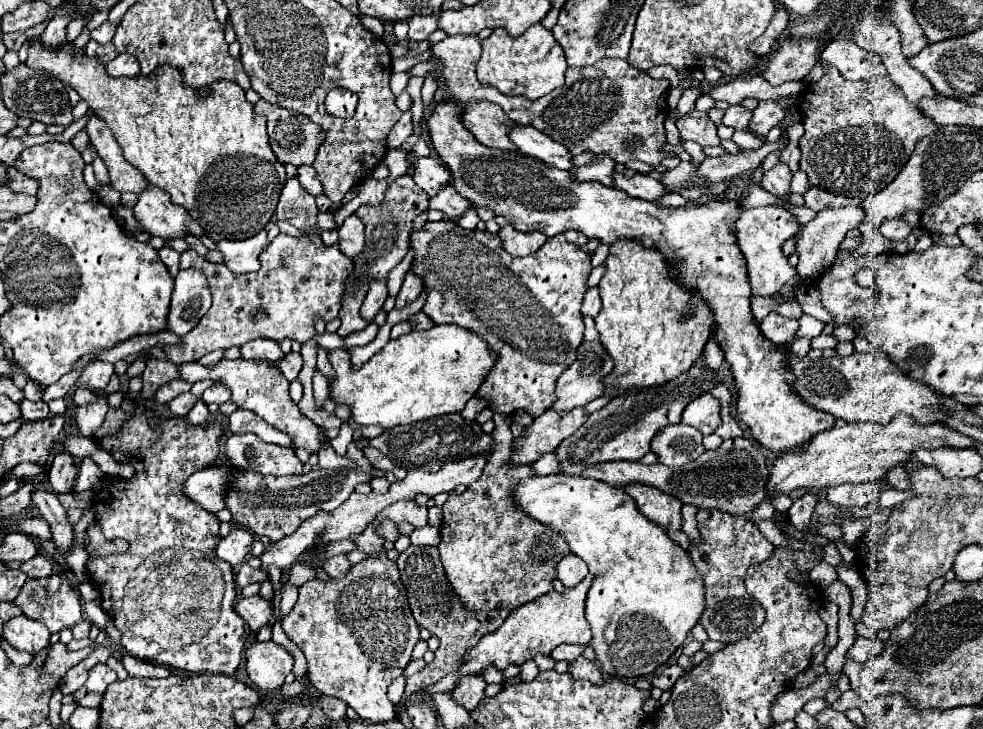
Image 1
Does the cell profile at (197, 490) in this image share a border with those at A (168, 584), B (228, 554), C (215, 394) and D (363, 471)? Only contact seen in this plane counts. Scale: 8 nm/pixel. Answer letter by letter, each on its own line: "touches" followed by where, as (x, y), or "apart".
A: touches (189, 498)
B: apart
C: apart
D: touches (225, 488)

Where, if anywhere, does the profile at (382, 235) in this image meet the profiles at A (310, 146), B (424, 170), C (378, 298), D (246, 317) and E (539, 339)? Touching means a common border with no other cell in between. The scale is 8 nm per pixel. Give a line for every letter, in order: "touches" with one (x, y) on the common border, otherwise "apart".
A: apart
B: touches (419, 186)
C: touches (364, 297)
D: touches (343, 286)
E: touches (410, 238)

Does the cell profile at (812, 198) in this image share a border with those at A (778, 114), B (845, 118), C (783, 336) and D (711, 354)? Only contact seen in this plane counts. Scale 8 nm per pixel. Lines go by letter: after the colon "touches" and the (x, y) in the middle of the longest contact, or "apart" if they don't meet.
A: apart
B: touches (836, 193)
C: apart
D: apart

